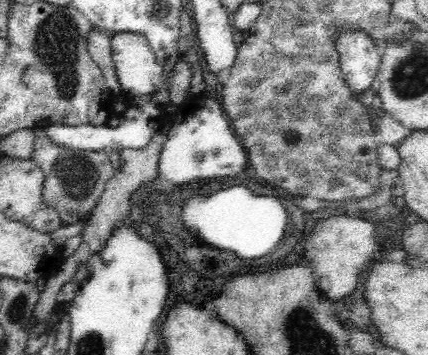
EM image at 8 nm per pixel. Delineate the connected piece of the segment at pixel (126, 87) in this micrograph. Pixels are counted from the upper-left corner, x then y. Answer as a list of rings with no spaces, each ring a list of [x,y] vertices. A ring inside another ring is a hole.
[[[122,32],[112,34],[111,40],[122,97],[133,101],[158,91],[162,66],[157,62],[149,39],[143,33]]]

